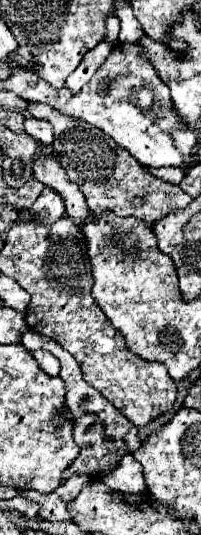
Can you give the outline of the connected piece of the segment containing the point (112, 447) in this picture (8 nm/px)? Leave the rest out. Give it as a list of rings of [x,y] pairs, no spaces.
[[[32,330],[24,332],[22,344],[52,352],[60,360],[60,366],[62,366],[60,378],[66,382],[66,388],[68,388],[66,404],[74,416],[74,440],[82,450],[80,450],[80,456],[72,462],[72,466],[64,472],[64,478],[60,484],[64,484],[72,474],[96,476],[96,474],[100,474],[100,470],[108,470],[108,466],[116,466],[116,462],[120,462],[120,458],[124,454],[132,454],[132,452],[136,452],[136,448],[142,446],[142,442],[138,438],[138,428],[132,422],[128,422],[106,398],[102,398],[102,394],[98,390],[94,390],[88,382],[82,380],[82,370],[80,370],[78,362],[62,346],[58,346],[54,340],[42,338],[40,334],[36,334]]]

